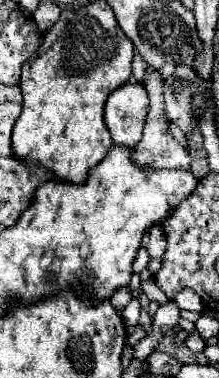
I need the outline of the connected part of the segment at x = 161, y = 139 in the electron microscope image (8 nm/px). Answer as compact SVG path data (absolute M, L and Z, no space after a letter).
M147 67L145 71L145 79L143 79L143 87L149 95L149 115L145 121L145 131L143 131L143 139L133 147L133 159L137 161L139 167L149 167L149 169L189 169L191 157L189 151L179 145L171 135L169 135L169 123L165 117L165 101L163 101L163 77L157 69Z

